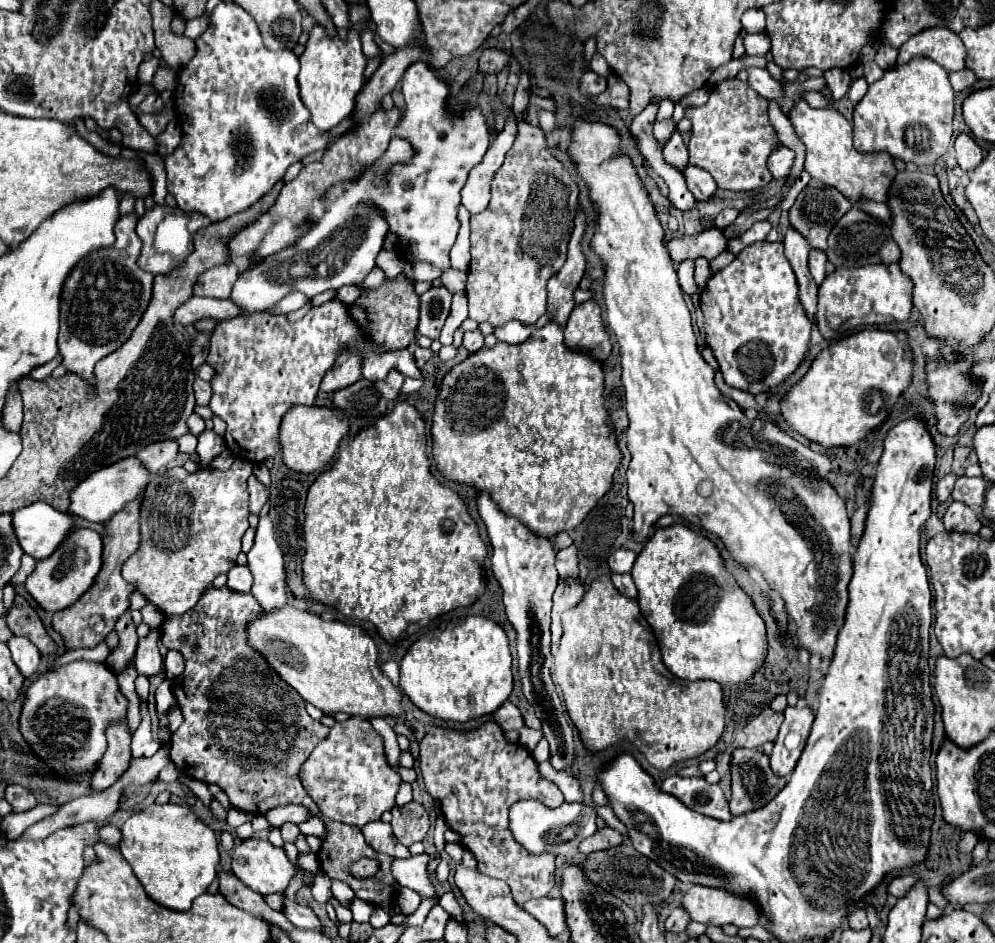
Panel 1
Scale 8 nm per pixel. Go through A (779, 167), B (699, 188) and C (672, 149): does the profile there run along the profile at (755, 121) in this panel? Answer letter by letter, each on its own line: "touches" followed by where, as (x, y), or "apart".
A: touches (767, 160)
B: touches (705, 170)
C: touches (687, 154)

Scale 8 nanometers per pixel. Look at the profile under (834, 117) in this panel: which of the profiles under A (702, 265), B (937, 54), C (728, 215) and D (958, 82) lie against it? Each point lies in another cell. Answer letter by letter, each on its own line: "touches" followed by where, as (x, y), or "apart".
A: apart
B: apart
C: apart
D: apart

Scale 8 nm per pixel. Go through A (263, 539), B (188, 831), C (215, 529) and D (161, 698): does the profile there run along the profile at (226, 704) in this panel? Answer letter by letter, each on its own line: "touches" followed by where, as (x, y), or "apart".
A: touches (256, 600)
B: apart
C: touches (192, 607)
D: touches (173, 693)

